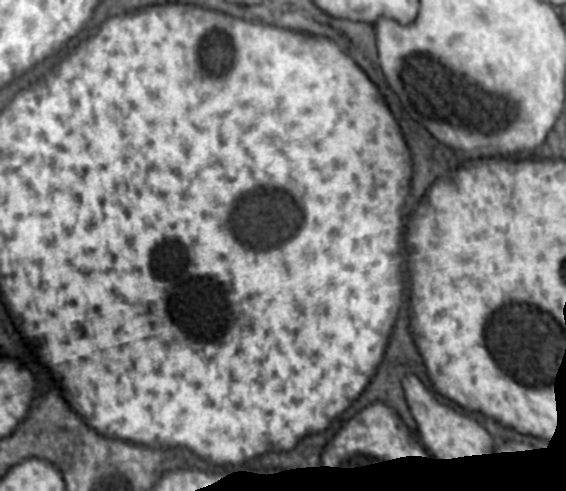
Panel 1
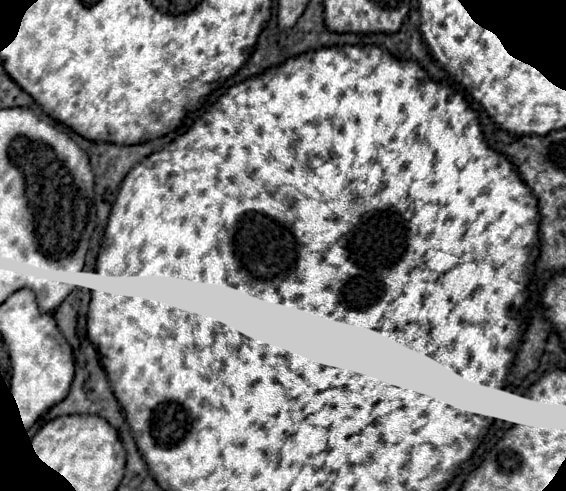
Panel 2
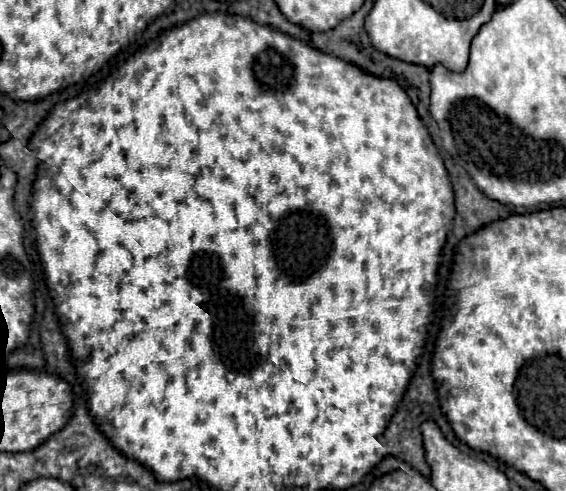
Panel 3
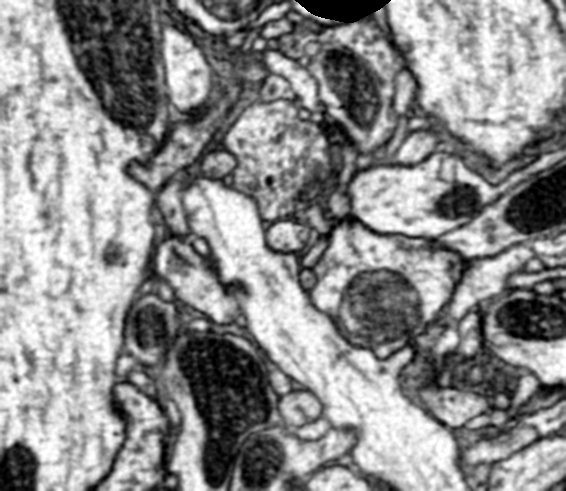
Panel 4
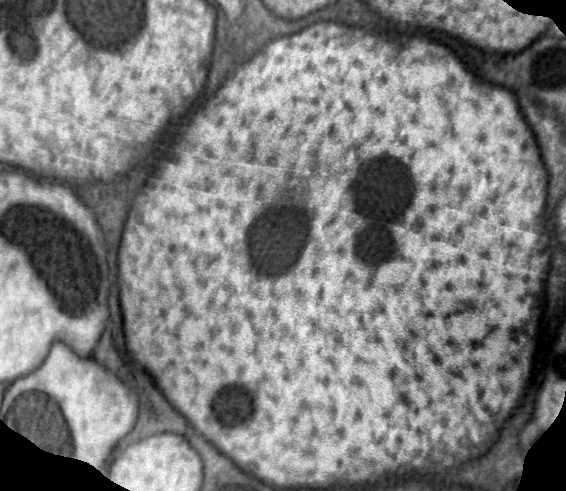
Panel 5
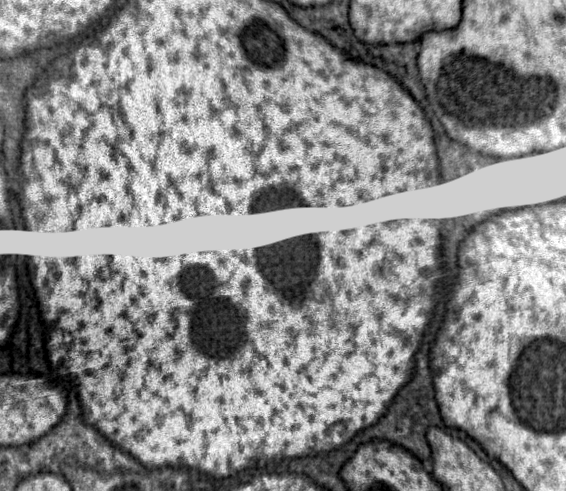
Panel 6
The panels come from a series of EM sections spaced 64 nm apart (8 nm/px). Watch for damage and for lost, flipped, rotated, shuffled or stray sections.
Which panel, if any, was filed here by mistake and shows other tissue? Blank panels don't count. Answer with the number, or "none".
4

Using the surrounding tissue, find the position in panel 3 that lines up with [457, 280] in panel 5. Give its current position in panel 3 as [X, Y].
[141, 300]

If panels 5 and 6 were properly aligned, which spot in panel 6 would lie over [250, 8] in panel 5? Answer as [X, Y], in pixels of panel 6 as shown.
[414, 438]

